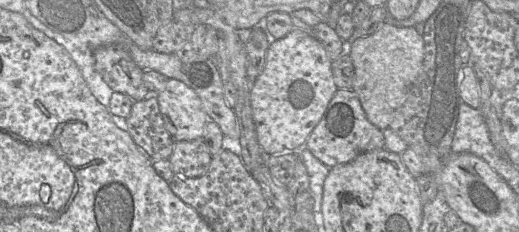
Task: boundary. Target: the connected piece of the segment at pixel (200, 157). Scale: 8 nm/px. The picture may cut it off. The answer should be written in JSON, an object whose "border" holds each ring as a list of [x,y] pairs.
{"border":[[[203,137],[191,141],[175,141],[169,158],[174,174],[188,178],[204,175],[211,160],[212,155]]]}

